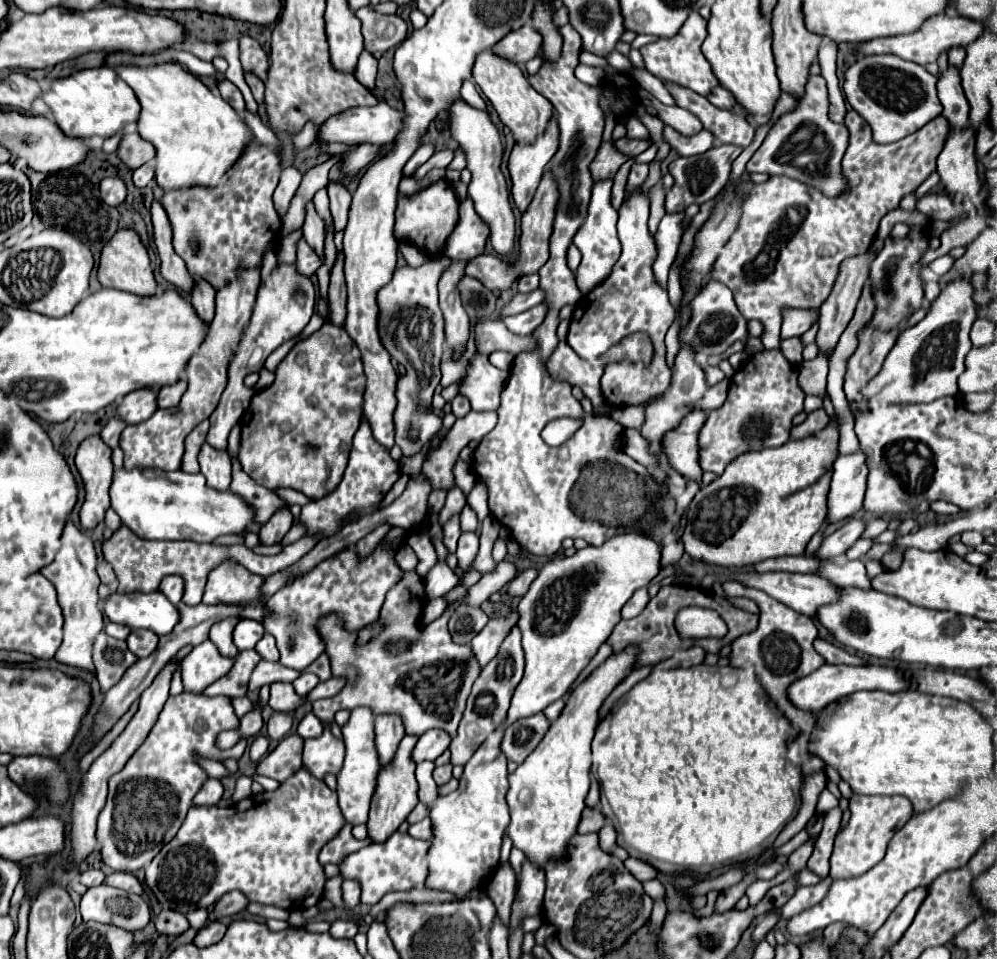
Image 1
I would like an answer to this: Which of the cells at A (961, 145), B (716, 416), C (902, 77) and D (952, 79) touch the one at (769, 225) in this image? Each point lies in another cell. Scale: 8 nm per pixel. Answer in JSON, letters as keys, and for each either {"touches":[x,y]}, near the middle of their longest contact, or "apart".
{"A":{"touches":[940,151]},"B":{"touches":[771,348]},"C":{"touches":[895,140]},"D":{"touches":[946,121]}}

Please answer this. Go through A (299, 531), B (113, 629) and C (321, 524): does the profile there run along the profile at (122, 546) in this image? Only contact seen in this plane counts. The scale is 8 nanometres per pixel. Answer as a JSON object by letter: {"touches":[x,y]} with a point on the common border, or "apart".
{"A":{"touches":[295,540]},"B":"apart","C":{"touches":[316,532]}}

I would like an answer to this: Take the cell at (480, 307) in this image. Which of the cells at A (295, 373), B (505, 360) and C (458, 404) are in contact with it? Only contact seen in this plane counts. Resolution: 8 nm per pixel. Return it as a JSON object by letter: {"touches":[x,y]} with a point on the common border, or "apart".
{"A":"apart","B":"apart","C":"apart"}

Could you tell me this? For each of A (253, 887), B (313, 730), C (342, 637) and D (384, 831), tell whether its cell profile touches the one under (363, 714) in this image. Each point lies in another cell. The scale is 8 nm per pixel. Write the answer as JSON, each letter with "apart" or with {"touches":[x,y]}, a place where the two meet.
{"A":{"touches":[339,807]},"B":"apart","C":{"touches":[344,756]},"D":{"touches":[371,796]}}

